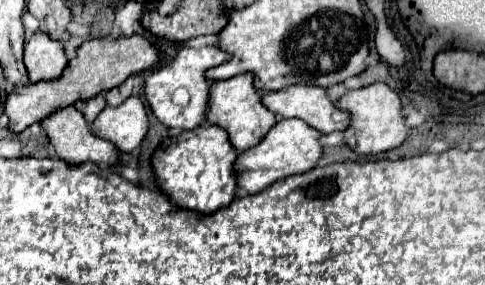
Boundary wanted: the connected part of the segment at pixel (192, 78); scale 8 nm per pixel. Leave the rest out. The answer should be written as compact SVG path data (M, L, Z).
M205 46L205 48L181 48L177 56L163 66L157 68L145 80L145 96L147 102L161 124L167 128L181 128L181 130L195 130L207 122L209 110L209 90L213 80L205 76L211 66L219 66L231 60L231 54L221 50L219 46Z

